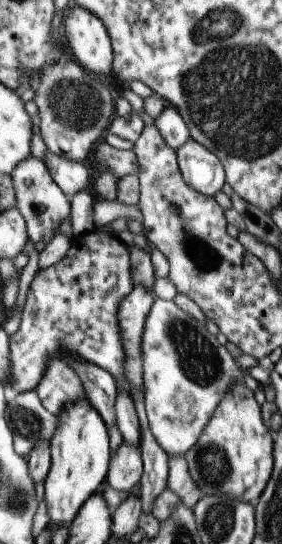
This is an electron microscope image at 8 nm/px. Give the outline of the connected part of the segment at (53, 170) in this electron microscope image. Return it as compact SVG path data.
M47 151L44 154L43 164L46 166L50 178L54 180L54 184L66 196L74 196L76 192L89 193L88 190L88 170L84 167L82 162L74 160L64 160L56 154Z

